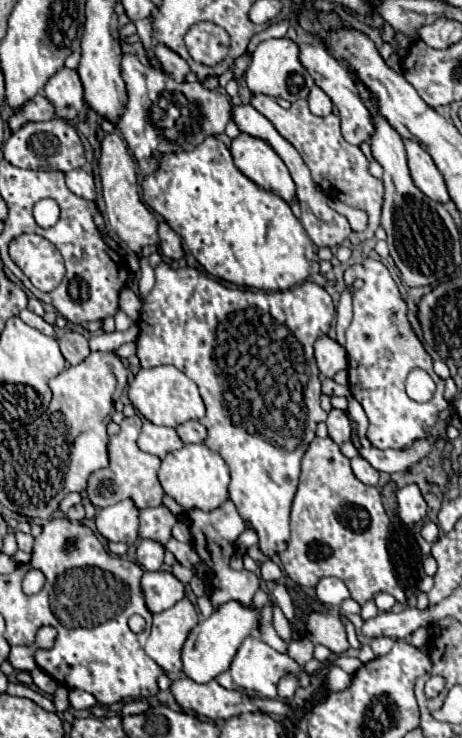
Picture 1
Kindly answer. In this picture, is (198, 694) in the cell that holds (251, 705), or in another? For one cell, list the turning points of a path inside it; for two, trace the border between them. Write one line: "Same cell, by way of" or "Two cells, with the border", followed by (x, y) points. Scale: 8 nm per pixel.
Same cell, by way of (222, 709)

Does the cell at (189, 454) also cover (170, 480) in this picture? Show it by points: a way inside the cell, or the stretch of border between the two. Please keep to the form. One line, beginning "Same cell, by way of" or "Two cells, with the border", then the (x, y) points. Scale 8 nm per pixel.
Same cell, by way of (179, 466)

